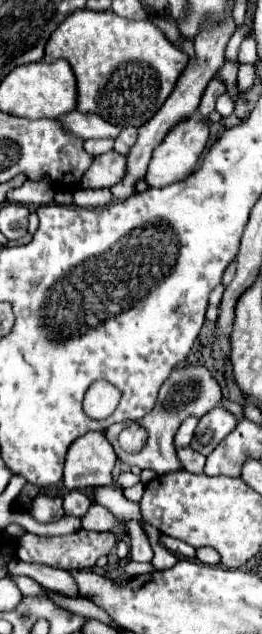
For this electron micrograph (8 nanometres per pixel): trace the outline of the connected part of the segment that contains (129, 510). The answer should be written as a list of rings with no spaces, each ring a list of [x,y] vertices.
[[[96,486],[94,488],[94,500],[100,504],[100,506],[106,506],[106,508],[112,508],[118,516],[140,516],[140,508],[134,506],[132,502],[128,502],[124,496],[122,496],[122,490],[118,486]]]

